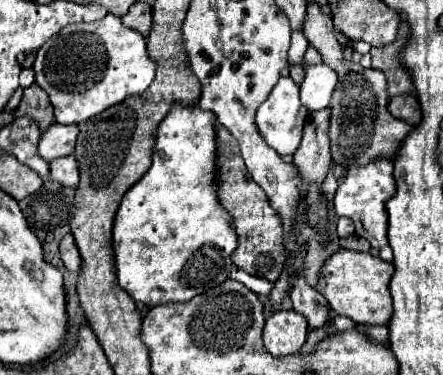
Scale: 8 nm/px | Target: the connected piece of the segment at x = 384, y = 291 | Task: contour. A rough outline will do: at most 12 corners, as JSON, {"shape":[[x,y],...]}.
{"shape":[[338,250],[322,296],[356,324],[388,324],[394,266]]}

